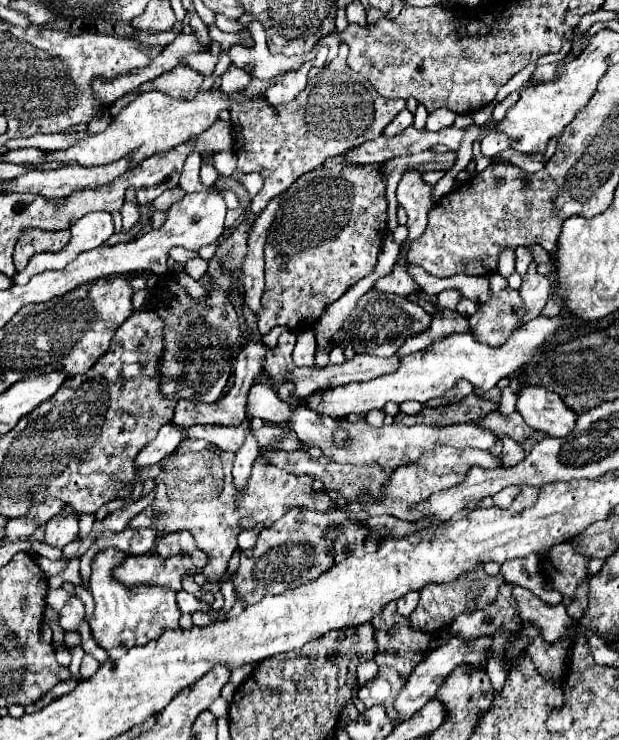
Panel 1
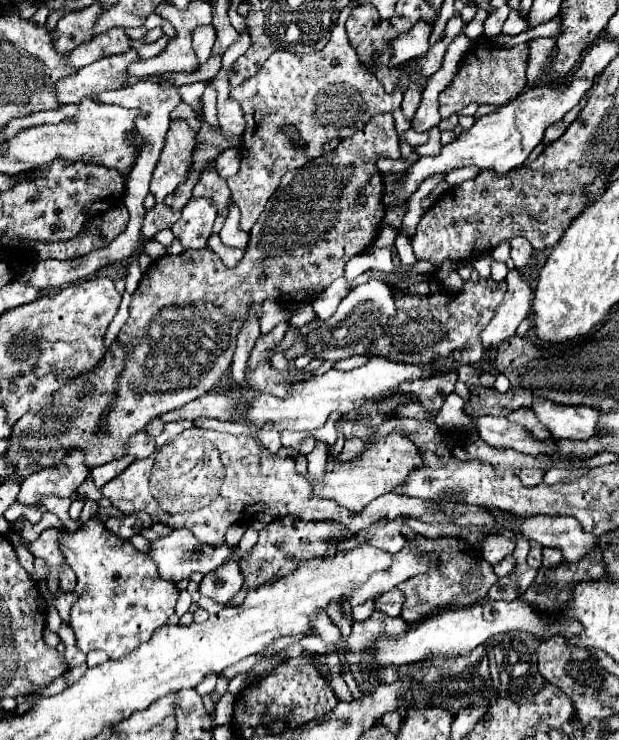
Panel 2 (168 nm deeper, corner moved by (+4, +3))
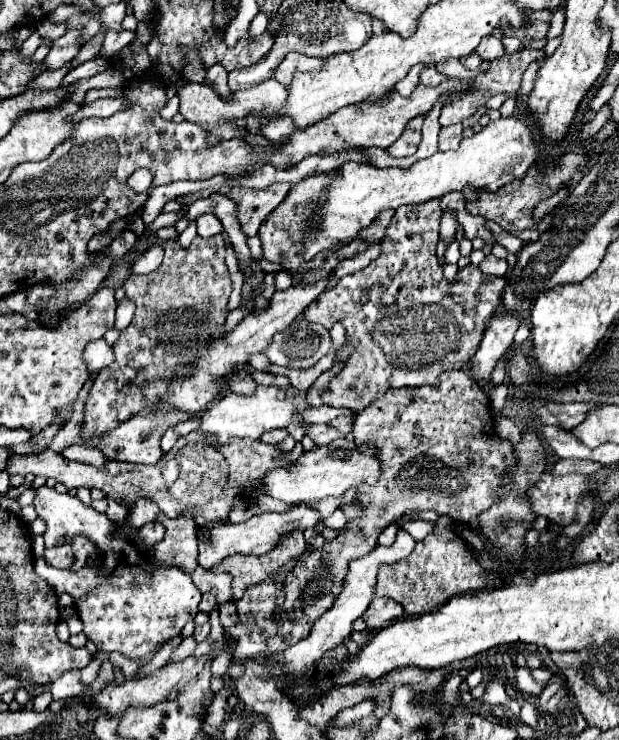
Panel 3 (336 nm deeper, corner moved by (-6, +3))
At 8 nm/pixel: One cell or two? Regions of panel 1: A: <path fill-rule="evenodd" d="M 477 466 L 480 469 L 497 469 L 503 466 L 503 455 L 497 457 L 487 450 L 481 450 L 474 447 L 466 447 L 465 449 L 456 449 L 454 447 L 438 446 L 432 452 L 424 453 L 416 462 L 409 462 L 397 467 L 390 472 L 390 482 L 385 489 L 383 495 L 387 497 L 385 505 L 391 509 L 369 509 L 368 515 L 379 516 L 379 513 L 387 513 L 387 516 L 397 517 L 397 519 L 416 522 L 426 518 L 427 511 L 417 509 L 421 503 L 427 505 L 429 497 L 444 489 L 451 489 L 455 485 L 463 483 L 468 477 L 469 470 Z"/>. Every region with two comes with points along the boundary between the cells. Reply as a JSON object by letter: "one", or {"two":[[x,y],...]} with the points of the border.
{"A":"one"}

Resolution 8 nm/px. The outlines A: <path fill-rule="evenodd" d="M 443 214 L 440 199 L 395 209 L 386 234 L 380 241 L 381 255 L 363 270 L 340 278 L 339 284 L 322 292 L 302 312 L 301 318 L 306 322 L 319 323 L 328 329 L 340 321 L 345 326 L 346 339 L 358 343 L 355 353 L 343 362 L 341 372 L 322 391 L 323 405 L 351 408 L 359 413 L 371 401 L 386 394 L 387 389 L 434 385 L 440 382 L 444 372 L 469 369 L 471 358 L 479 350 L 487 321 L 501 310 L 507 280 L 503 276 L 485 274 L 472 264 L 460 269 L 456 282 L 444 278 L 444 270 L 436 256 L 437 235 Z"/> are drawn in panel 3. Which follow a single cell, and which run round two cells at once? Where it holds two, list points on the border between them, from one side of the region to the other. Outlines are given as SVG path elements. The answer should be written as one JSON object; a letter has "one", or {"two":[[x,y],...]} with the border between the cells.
{"A":"one"}

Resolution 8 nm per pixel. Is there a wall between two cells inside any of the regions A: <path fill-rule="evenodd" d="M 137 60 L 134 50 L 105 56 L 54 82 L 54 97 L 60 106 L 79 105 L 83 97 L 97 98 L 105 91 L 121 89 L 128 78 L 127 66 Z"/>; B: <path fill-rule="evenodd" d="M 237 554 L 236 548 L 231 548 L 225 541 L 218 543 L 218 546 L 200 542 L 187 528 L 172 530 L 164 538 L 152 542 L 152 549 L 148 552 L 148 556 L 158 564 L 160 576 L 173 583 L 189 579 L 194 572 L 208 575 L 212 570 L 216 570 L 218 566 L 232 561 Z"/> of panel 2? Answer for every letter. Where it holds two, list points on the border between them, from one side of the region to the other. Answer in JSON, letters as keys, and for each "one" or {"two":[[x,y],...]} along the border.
{"A":"one","B":"one"}

